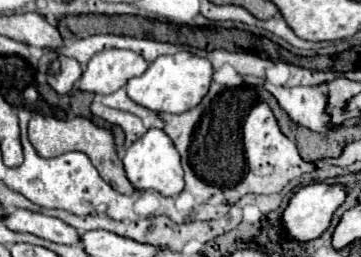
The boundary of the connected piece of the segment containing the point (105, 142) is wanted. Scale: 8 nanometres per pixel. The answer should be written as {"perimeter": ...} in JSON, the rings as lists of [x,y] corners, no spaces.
{"perimeter":[[[35,114],[31,120],[29,120],[29,142],[33,144],[35,152],[41,156],[41,158],[55,158],[55,156],[61,156],[65,152],[83,152],[89,156],[89,160],[93,162],[93,166],[97,168],[99,176],[111,186],[115,188],[117,192],[125,194],[125,196],[131,196],[135,192],[135,188],[131,186],[131,182],[127,180],[125,172],[123,172],[123,164],[115,152],[115,144],[113,144],[113,134],[105,128],[99,128],[95,126],[91,120],[87,118],[73,118],[73,120],[55,120],[55,118],[49,118],[49,116],[41,116],[41,114]]]}

